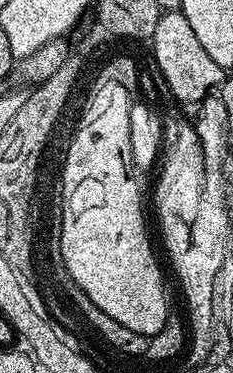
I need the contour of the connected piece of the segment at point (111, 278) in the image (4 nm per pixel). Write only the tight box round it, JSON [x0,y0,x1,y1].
[60,87,169,336]

